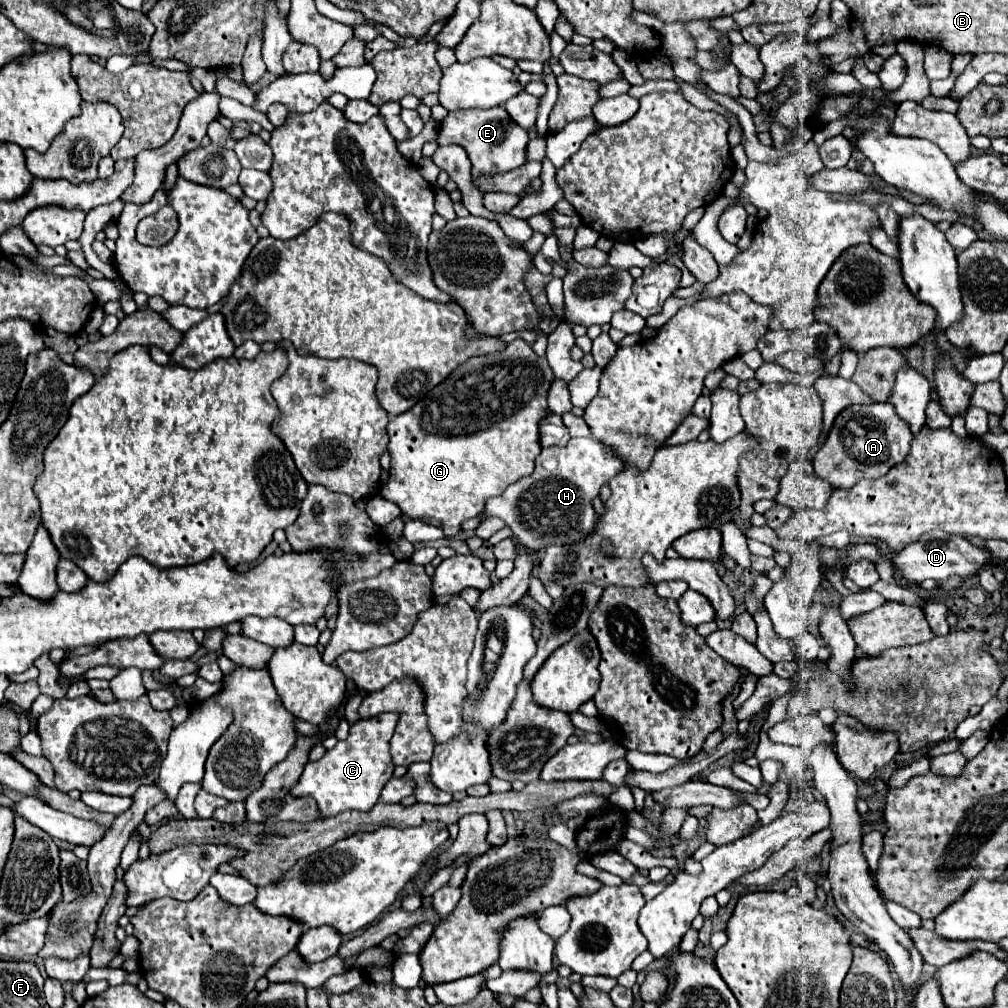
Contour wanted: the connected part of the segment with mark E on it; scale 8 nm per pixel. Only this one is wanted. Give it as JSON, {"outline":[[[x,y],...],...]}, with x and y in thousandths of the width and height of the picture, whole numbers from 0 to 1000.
{"outline":[[[488,106],[488,108],[454,108],[446,110],[440,120],[437,122],[437,134],[435,144],[458,144],[468,160],[468,176],[480,174],[480,172],[496,172],[516,166],[522,158],[522,142],[524,132],[522,128],[516,128],[500,106]]]}

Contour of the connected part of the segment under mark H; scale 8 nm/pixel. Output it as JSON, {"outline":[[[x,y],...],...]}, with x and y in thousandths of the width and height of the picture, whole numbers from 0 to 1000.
{"outline":[[[587,434],[565,436],[562,443],[538,445],[532,453],[532,465],[528,471],[514,475],[498,491],[484,495],[482,513],[498,515],[508,525],[510,533],[528,547],[579,537],[591,527],[595,517],[587,497],[617,465],[619,457],[607,443]]]}

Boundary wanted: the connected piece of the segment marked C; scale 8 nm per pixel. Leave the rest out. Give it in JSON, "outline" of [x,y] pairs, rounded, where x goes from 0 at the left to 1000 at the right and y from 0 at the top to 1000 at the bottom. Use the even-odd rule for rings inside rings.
{"outline":[[[377,707],[367,713],[357,713],[347,721],[347,729],[335,735],[317,755],[306,755],[296,777],[290,781],[290,791],[312,791],[315,805],[321,811],[331,811],[339,805],[369,803],[377,791],[377,783],[389,773],[389,751],[385,735],[395,717],[395,707]]]}

